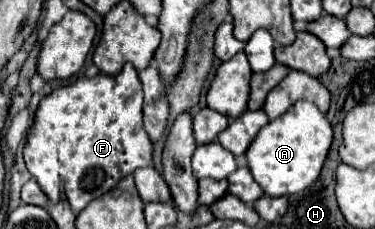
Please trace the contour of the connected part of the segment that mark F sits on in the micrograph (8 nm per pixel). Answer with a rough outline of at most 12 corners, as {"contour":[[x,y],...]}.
{"contour":[[138,71],[44,97],[24,163],[74,213],[150,167]]}

